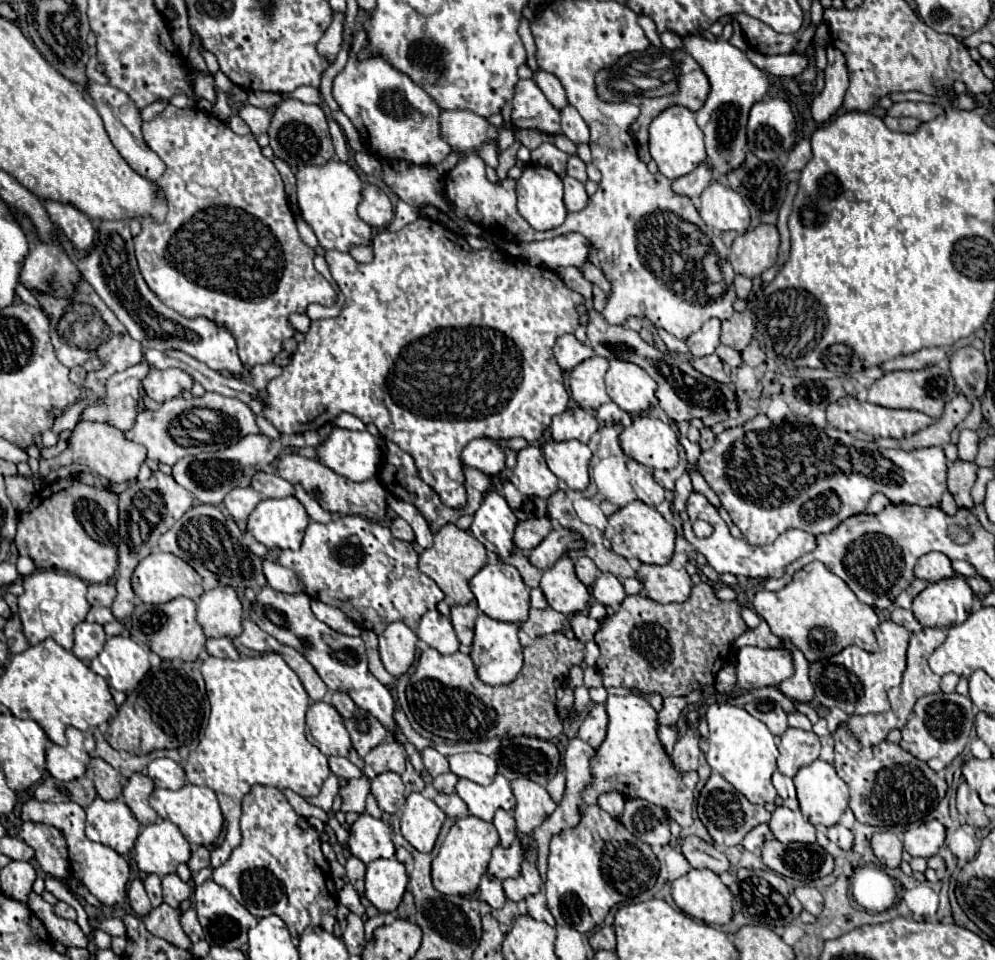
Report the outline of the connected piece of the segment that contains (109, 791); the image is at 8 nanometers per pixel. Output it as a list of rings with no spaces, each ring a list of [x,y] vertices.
[[[90,759],[86,777],[94,781],[98,795],[104,801],[118,799],[122,795],[122,775],[102,759]]]

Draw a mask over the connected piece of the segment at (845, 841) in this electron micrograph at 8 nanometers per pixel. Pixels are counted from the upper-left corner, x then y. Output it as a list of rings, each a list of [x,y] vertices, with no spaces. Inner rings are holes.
[[[832,825],[832,827],[828,827],[828,839],[830,839],[832,843],[836,843],[838,847],[842,847],[842,849],[850,849],[850,847],[852,847],[852,841],[854,841],[850,829],[846,829],[846,827],[842,827],[842,825]]]

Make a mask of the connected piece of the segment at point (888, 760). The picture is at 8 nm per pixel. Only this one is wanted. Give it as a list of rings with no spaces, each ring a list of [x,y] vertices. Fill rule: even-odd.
[[[842,723],[832,733],[836,759],[836,773],[850,787],[850,809],[856,819],[866,825],[904,825],[924,819],[946,795],[946,781],[938,777],[924,761],[916,759],[912,753],[904,751],[900,745],[882,741],[874,747],[864,747],[856,735]]]

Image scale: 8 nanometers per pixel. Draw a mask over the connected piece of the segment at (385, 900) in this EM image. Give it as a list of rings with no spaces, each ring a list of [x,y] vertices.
[[[376,859],[366,869],[366,891],[364,895],[380,913],[392,913],[402,901],[408,877],[404,865],[392,859]]]

